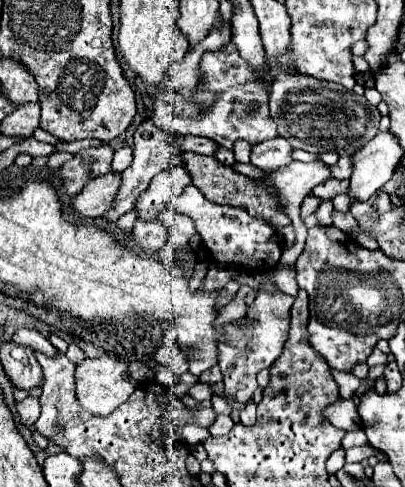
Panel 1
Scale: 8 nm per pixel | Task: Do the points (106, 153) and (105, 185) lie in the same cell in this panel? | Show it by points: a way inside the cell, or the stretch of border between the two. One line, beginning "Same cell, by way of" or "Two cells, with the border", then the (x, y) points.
Two cells, with the border (73, 197), (82, 192), (82, 190), (85, 190), (85, 187), (94, 178), (99, 178), (104, 174), (112, 172)

